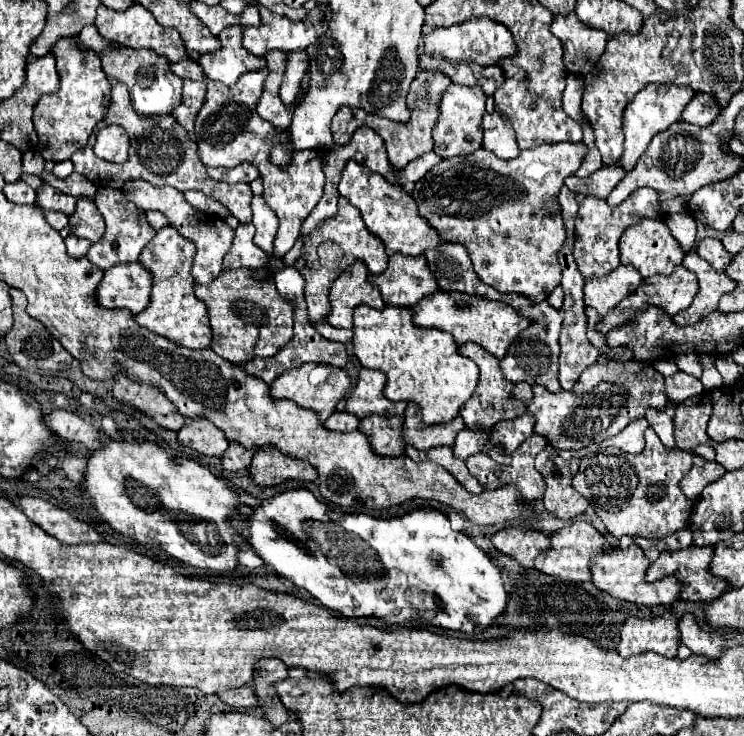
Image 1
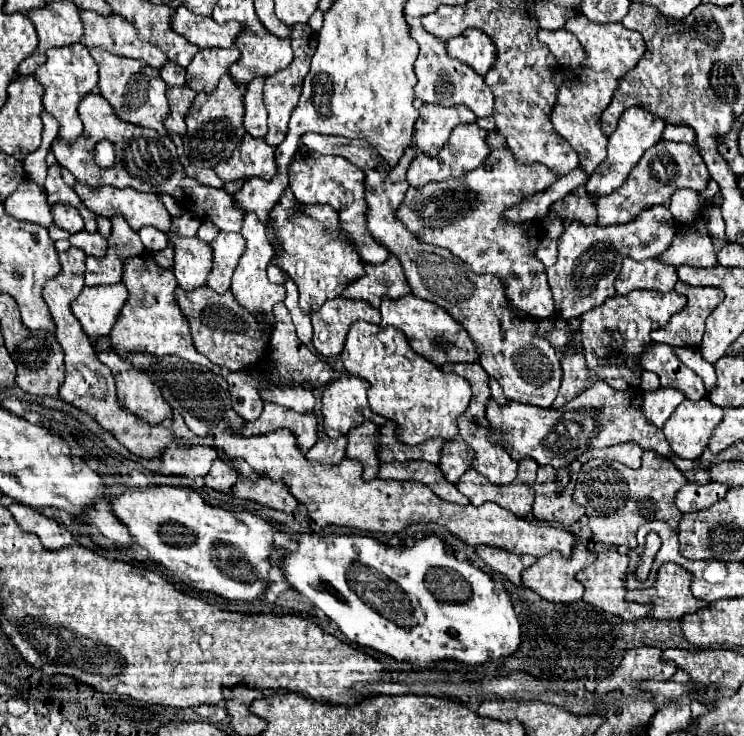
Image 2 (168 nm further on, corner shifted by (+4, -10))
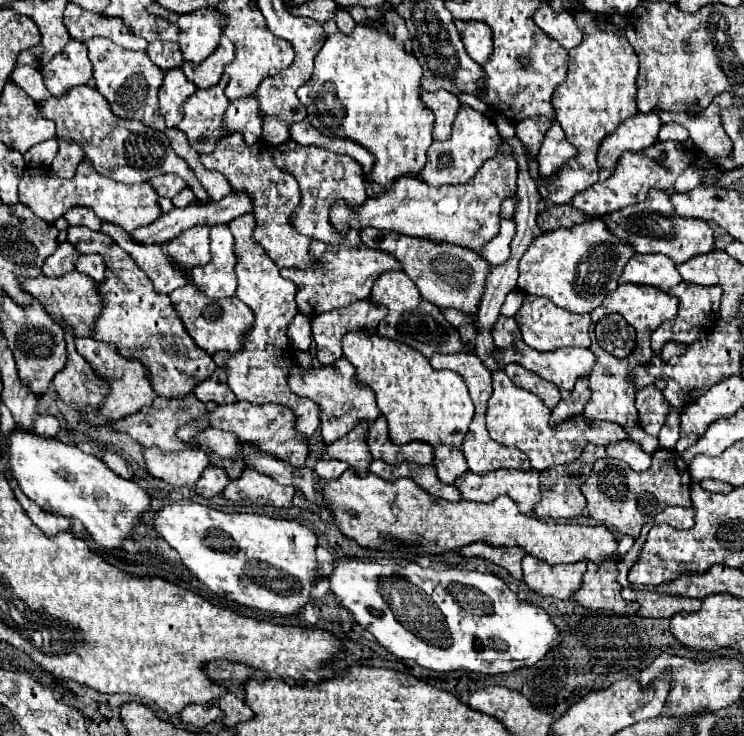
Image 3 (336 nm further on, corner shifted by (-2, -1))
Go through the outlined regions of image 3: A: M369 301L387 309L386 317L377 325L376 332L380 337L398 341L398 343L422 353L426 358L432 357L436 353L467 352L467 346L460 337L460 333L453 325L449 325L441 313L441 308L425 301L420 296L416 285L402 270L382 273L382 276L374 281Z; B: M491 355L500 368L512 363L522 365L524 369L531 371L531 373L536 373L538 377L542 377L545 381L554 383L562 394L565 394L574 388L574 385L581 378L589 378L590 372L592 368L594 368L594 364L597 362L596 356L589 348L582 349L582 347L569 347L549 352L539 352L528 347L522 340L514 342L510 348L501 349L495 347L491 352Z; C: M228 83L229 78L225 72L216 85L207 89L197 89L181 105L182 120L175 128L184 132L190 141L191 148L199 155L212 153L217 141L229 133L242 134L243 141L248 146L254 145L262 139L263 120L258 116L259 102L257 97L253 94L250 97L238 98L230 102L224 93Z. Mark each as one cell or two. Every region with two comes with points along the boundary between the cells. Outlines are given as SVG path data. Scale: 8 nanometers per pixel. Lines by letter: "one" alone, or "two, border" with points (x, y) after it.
A: one
B: one
C: two, border (231, 102), (225, 108), (222, 116), (222, 127), (227, 133)

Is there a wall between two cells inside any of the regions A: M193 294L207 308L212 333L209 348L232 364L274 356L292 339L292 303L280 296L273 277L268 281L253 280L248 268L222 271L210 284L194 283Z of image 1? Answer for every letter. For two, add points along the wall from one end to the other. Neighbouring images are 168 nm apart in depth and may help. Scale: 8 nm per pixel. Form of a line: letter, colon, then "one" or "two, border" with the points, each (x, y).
A: one

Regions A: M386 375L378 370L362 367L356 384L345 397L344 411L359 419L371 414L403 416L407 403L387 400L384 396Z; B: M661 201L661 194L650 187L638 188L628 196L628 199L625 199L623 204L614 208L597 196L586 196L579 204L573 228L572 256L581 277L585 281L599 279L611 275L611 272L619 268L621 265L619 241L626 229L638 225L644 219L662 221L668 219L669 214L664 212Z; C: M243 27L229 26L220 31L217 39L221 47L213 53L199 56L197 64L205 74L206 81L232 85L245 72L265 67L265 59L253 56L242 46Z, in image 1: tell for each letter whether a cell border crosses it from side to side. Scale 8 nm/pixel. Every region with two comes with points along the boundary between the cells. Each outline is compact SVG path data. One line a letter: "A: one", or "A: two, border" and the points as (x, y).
A: one
B: one
C: one

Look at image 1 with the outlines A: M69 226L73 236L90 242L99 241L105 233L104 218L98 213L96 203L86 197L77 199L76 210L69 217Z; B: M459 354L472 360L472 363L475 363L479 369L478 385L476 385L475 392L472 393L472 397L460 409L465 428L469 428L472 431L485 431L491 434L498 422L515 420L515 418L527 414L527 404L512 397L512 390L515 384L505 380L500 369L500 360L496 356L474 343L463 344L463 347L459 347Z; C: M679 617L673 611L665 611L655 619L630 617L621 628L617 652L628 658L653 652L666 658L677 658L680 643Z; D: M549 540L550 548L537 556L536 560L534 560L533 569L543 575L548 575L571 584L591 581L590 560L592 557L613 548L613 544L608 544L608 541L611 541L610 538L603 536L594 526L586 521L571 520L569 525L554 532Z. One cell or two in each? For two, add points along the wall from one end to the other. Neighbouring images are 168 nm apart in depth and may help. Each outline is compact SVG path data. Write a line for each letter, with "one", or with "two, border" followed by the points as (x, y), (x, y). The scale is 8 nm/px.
A: one
B: one
C: one
D: one

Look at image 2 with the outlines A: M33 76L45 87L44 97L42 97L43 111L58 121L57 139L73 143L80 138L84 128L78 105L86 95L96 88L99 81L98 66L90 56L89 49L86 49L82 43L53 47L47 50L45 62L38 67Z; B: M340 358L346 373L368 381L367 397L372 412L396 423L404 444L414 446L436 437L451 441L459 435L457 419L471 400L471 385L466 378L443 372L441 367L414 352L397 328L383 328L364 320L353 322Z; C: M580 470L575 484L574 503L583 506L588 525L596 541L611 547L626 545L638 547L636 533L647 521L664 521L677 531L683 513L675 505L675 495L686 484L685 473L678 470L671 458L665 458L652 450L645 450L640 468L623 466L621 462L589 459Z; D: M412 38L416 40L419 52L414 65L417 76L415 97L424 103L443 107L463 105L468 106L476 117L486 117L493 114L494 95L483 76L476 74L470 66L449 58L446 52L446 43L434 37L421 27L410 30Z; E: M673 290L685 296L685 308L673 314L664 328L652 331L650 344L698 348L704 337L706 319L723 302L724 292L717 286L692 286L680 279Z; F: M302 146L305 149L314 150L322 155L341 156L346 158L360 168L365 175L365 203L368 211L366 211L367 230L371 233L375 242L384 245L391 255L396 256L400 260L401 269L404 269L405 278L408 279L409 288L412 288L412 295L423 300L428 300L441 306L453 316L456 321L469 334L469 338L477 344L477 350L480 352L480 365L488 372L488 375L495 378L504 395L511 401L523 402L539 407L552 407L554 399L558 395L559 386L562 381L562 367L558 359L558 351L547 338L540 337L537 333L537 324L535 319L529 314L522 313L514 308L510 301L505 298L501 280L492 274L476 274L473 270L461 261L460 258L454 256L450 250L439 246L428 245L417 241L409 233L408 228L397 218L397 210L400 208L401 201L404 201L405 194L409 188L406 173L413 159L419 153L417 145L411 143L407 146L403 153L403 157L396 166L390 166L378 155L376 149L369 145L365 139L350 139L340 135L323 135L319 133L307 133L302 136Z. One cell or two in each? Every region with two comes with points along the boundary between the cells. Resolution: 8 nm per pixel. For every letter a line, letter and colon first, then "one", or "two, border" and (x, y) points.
A: one
B: one
C: one
D: one
E: one
F: one

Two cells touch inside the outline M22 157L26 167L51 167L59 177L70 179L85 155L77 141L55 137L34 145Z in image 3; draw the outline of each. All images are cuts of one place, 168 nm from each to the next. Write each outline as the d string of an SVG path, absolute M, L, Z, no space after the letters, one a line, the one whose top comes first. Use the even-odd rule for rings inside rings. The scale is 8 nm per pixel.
M49 139L31 147L22 154L26 167L51 167L58 152L58 139Z
M56 137L58 139L58 152L54 161L52 161L51 169L54 170L59 177L63 179L70 179L74 177L74 174L83 158L85 158L84 150L75 140L63 139L61 137Z

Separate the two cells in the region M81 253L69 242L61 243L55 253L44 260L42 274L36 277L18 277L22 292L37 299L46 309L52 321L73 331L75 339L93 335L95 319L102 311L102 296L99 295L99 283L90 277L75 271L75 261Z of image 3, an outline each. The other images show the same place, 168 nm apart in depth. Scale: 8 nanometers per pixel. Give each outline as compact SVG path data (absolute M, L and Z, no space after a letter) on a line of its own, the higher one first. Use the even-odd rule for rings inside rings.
M69 242L61 243L55 253L44 260L42 274L49 277L61 276L75 270L75 261L81 253Z
M78 271L49 277L41 274L36 277L18 277L22 292L28 293L33 299L37 299L46 309L52 321L62 327L67 326L73 331L75 339L86 338L93 335L95 319L102 311L102 296L99 295L99 283L95 283L90 277Z

